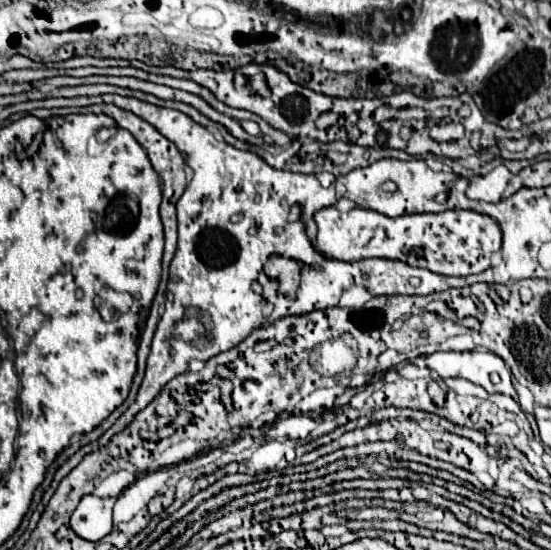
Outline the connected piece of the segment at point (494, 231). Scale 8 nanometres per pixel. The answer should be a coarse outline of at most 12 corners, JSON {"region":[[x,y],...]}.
{"region":[[479,212],[315,214],[327,258],[489,268],[501,228]]}

